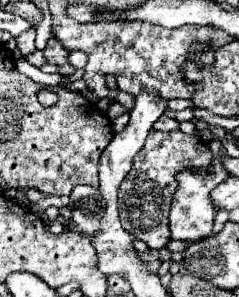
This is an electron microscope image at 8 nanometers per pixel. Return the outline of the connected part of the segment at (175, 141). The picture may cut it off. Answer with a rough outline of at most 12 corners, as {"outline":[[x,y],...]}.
{"outline":[[149,131],[119,189],[125,231],[149,249],[171,241],[181,169],[211,151],[183,131]]}

